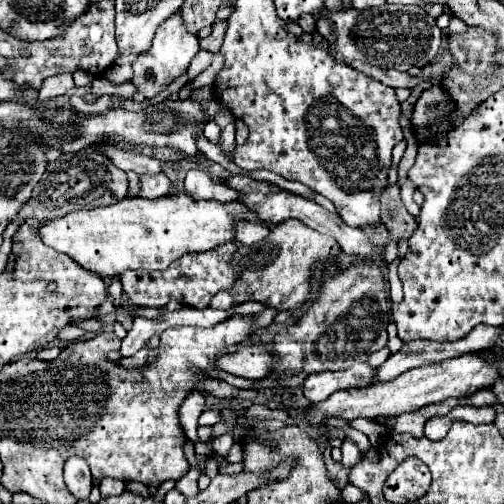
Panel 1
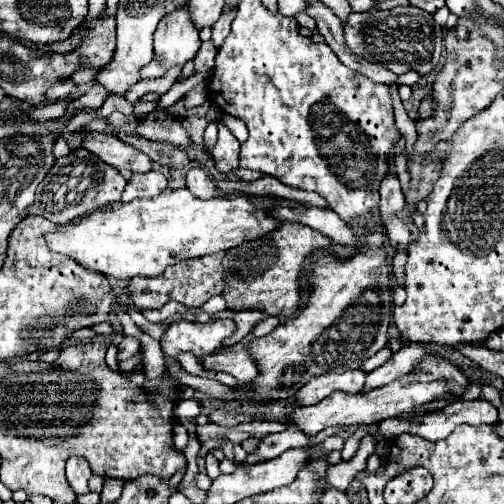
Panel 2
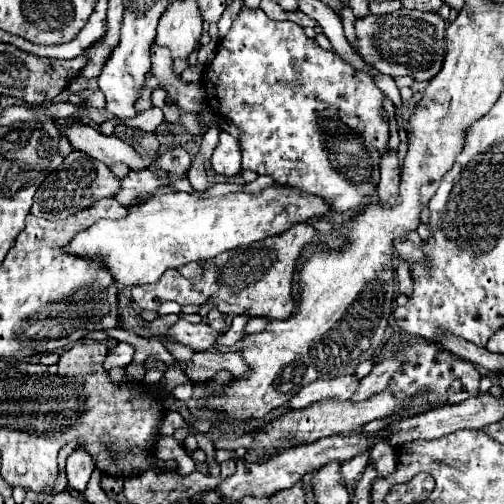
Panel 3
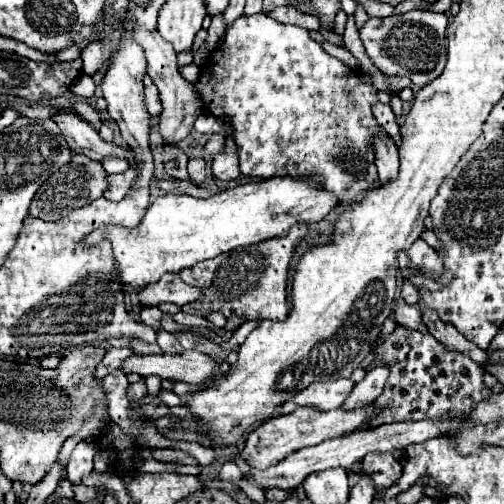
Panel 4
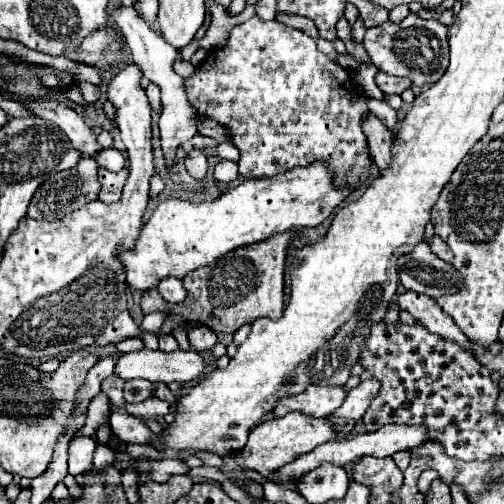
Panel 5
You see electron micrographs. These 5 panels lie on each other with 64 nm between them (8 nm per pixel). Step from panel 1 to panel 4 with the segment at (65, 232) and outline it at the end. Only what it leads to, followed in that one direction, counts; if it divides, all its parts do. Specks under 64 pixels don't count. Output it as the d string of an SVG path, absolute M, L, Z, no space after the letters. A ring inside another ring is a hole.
M270 178L240 184L206 200L186 194L164 194L156 198L136 228L116 224L100 226L84 236L84 246L98 246L108 240L112 244L114 262L122 284L144 288L160 280L166 272L180 272L200 260L214 258L238 246L258 244L268 238L286 236L294 224L320 222L336 206L336 198L318 190L312 180Z

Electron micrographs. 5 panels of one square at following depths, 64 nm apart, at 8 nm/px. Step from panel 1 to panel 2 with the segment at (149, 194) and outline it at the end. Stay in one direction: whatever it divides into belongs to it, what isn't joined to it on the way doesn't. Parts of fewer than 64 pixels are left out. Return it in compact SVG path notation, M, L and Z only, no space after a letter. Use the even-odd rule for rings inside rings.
M152 170L146 174L134 174L132 182L128 182L124 188L122 202L132 202L136 198L154 198L162 194L166 186L168 186L168 180L158 170Z

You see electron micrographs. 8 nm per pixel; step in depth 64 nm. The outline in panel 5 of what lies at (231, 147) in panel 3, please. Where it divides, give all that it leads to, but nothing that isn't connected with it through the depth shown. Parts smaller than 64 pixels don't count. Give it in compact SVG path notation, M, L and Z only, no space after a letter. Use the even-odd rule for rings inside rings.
M220 160L214 168L214 178L218 182L232 182L238 176L238 164L232 160Z

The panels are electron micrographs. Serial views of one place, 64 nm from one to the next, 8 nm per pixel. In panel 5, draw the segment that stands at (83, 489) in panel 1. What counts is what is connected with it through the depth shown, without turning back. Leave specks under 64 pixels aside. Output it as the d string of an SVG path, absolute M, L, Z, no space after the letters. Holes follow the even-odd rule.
M76 438L70 442L68 452L68 470L70 476L80 476L92 468L92 454L96 450L96 442L92 438Z

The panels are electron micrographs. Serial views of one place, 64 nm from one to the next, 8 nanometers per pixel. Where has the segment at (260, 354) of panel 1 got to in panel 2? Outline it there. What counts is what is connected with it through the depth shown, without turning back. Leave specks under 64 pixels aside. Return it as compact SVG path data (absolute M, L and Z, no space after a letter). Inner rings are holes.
M236 348L236 350L224 350L224 352L214 352L204 360L204 368L210 370L222 370L232 374L240 384L248 384L254 378L260 376L258 362L252 358L252 354L246 348Z

